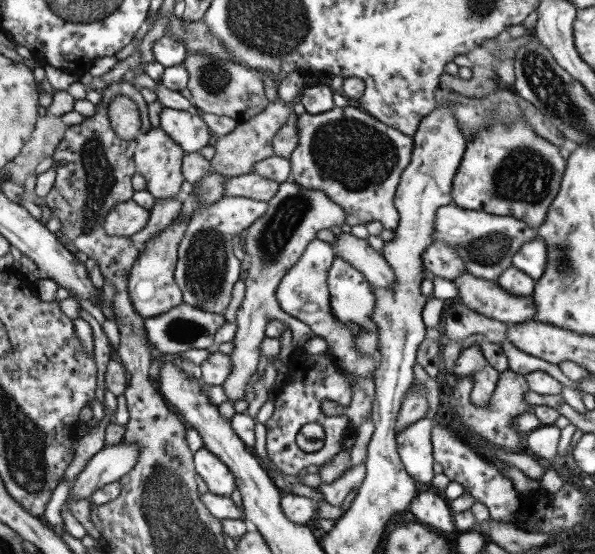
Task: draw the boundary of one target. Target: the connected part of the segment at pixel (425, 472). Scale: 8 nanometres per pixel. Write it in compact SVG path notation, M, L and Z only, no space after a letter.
M419 419L395 435L396 453L407 476L426 486L433 479L430 419Z

